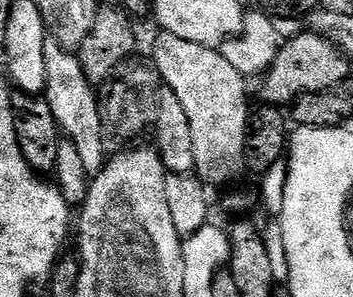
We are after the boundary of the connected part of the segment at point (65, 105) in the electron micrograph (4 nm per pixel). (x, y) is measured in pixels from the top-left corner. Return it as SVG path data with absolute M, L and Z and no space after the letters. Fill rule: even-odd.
M48 41L43 44L43 56L45 57L45 98L49 109L53 109L53 117L57 121L60 132L69 142L73 142L77 147L78 154L82 158L82 164L91 177L94 177L107 166L108 153L103 140L103 122L101 121L100 96L95 96L96 88L85 77L85 69L81 67L81 61L74 50L63 47L61 44Z

